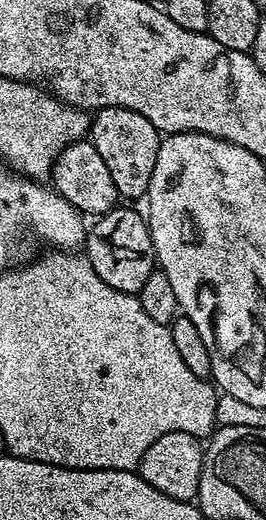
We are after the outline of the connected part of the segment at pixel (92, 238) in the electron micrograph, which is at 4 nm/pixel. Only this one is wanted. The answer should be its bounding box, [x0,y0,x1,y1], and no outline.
[83,204,155,295]

